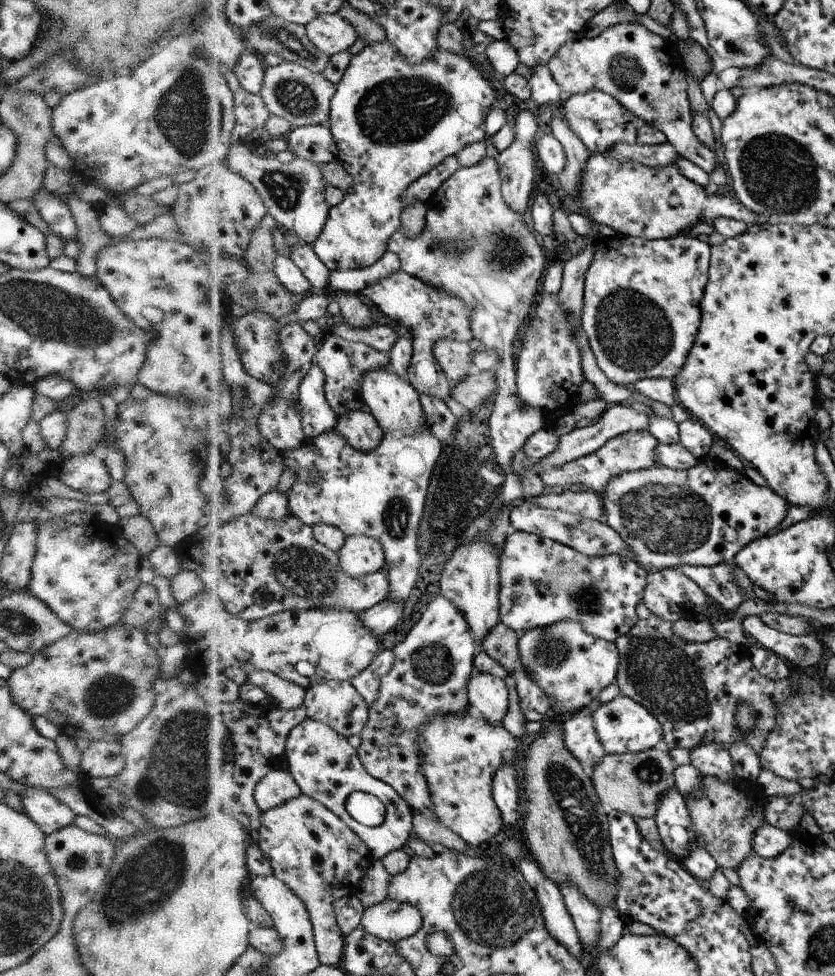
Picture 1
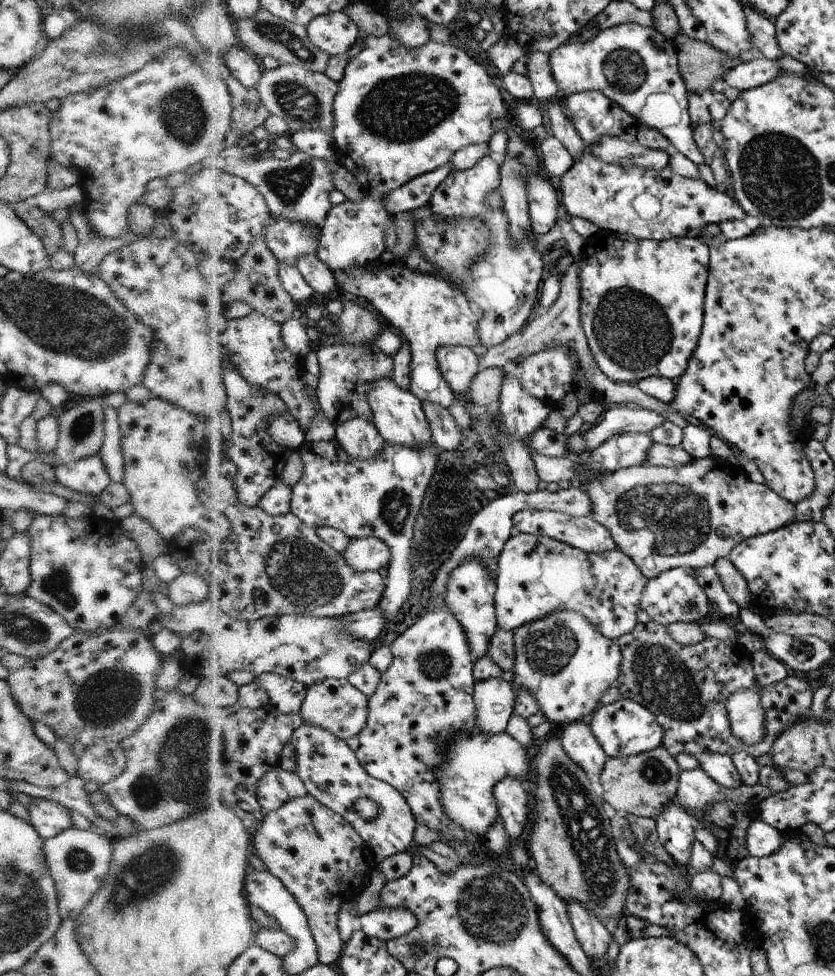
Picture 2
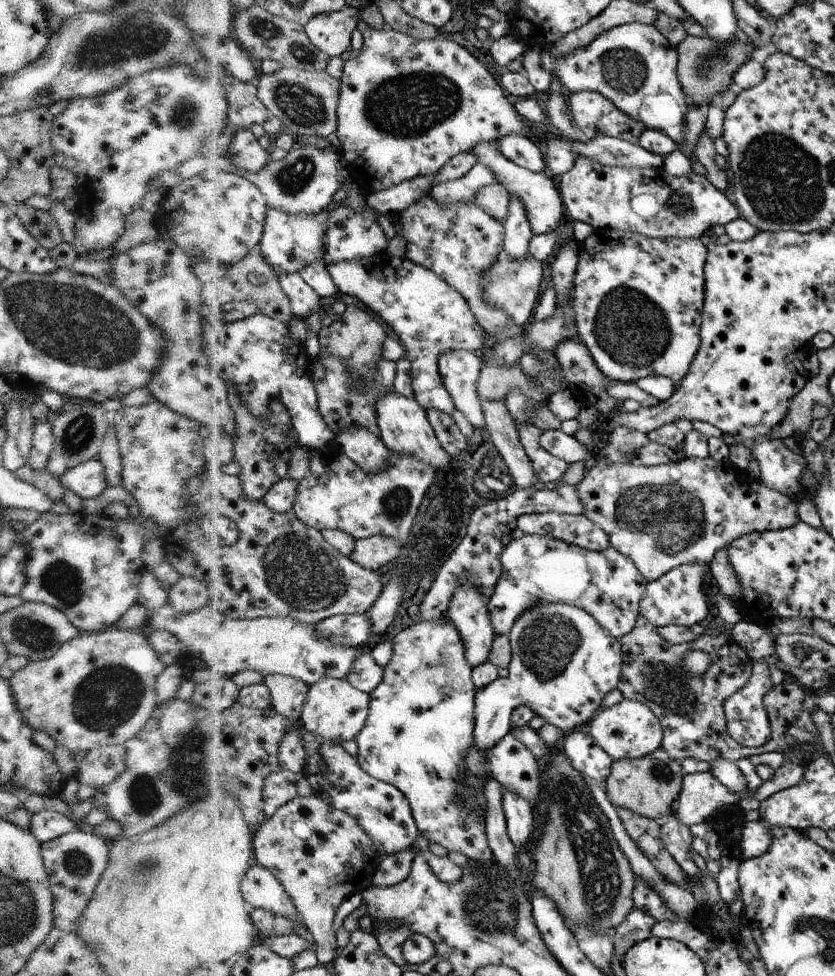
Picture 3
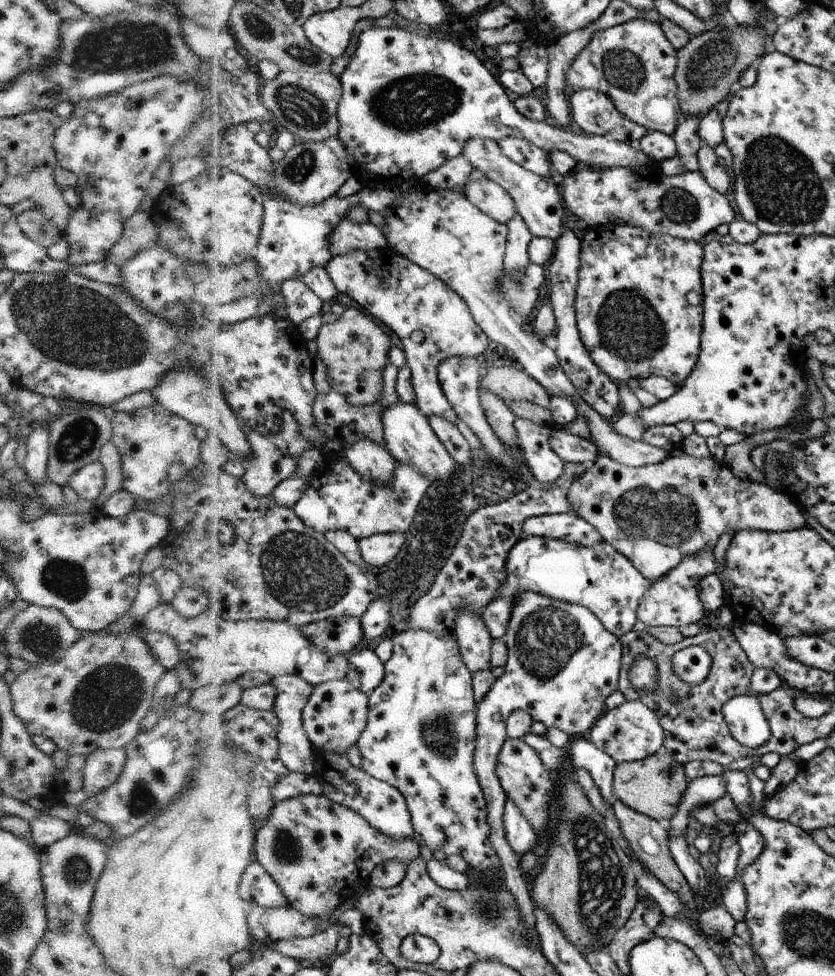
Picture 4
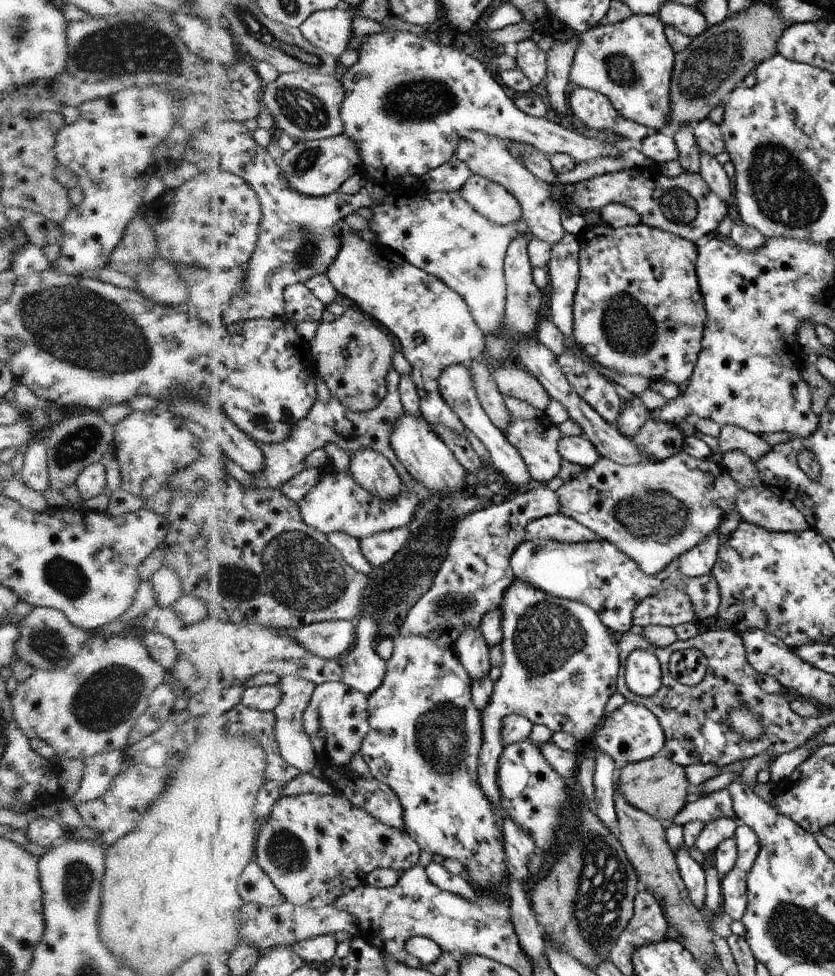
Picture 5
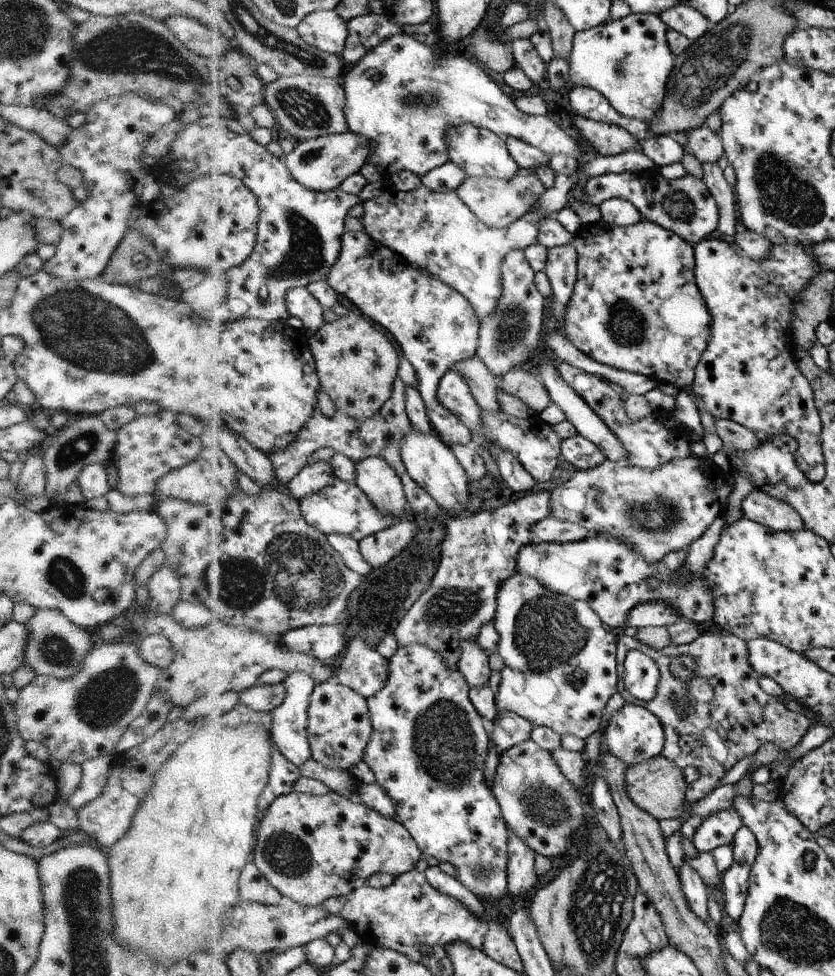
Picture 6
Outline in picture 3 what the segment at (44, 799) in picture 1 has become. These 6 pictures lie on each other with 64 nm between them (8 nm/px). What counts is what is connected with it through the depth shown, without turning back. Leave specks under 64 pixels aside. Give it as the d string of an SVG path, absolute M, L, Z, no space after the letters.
M41 810L33 813L29 830L40 844L44 844L76 828L73 820L58 811Z

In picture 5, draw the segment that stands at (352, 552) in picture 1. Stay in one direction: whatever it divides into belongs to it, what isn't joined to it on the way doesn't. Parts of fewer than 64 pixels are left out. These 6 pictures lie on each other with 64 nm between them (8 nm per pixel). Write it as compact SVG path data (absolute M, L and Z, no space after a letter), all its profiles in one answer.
M409 526L391 531L384 531L361 539L364 554L375 567L388 564L413 537Z

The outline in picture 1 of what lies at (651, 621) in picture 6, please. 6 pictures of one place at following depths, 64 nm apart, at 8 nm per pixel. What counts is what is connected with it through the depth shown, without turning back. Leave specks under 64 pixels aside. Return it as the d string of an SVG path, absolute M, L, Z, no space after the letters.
M674 567L665 568L659 571L652 571L648 574L648 584L644 590L642 602L650 610L652 615L659 616L671 623L685 619L696 619L702 617L706 609L707 594L693 581L686 576L680 569Z

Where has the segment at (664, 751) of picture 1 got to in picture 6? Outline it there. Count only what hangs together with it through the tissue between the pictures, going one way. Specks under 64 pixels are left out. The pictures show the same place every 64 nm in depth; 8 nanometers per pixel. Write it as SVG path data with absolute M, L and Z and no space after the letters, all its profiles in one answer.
M662 755L651 758L648 761L629 765L625 770L625 782L628 785L629 797L642 810L649 811L654 818L659 821L662 819L679 819L685 809L684 794L686 790L686 780L682 770L674 768L674 763Z

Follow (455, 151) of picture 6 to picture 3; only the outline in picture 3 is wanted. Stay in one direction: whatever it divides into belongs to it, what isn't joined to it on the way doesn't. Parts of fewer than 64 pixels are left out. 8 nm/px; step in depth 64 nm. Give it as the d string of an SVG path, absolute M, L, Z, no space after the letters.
M484 141L474 145L471 152L476 157L477 163L492 168L498 183L502 183L514 197L522 200L534 235L556 230L560 225L560 217L566 212L566 208L562 202L561 194L558 193L558 189L548 172L535 173L518 166L502 154L493 141Z

